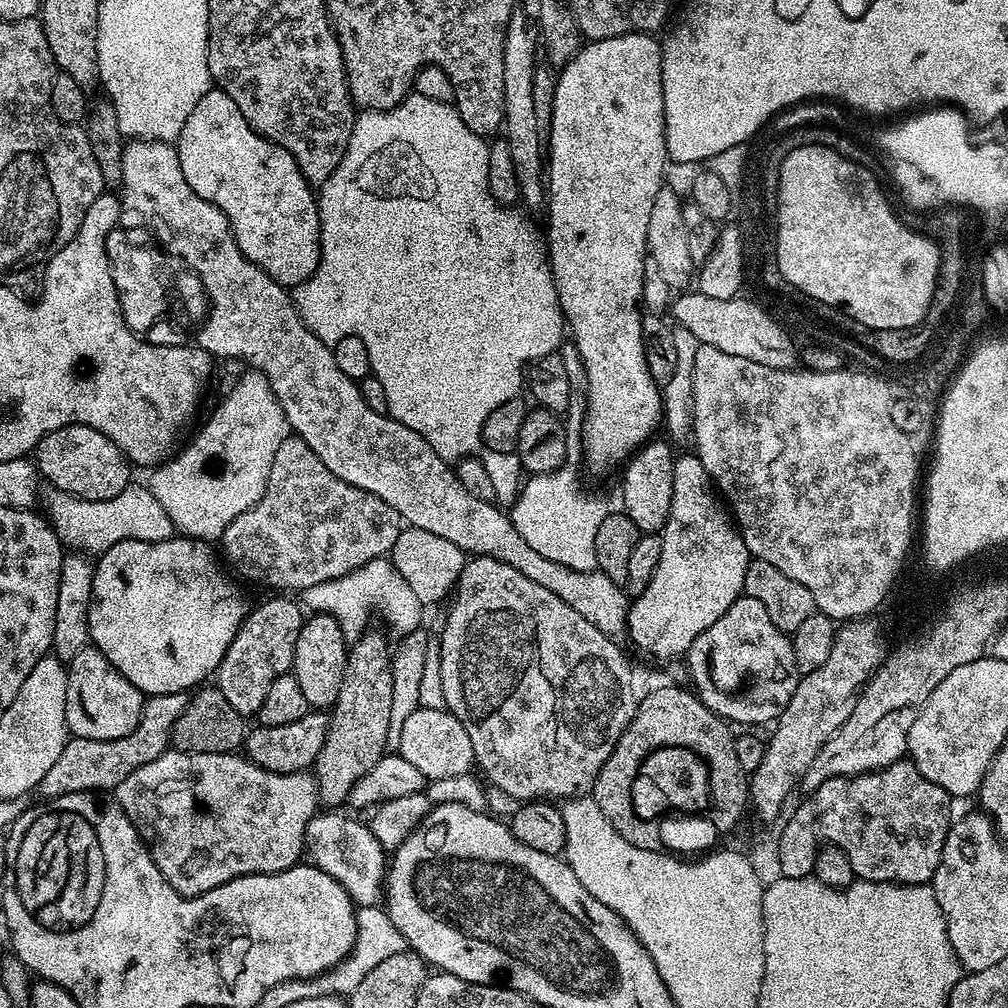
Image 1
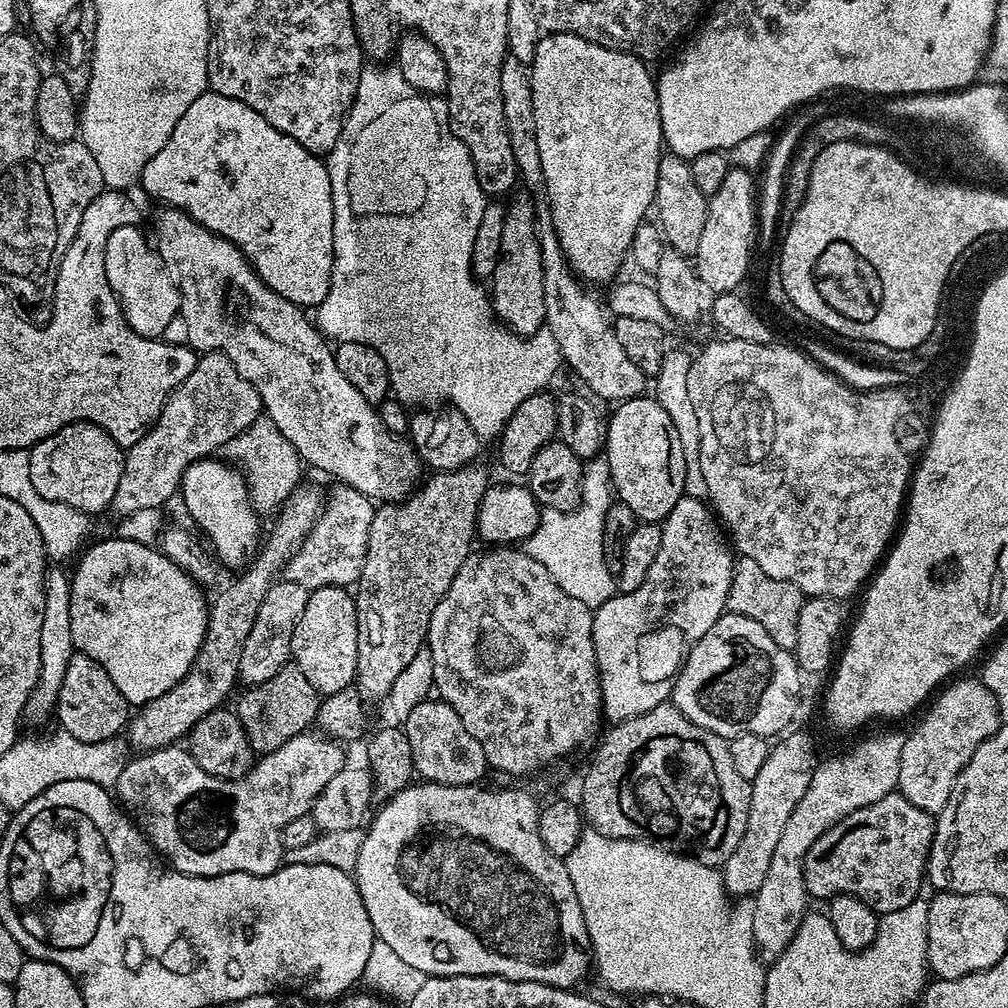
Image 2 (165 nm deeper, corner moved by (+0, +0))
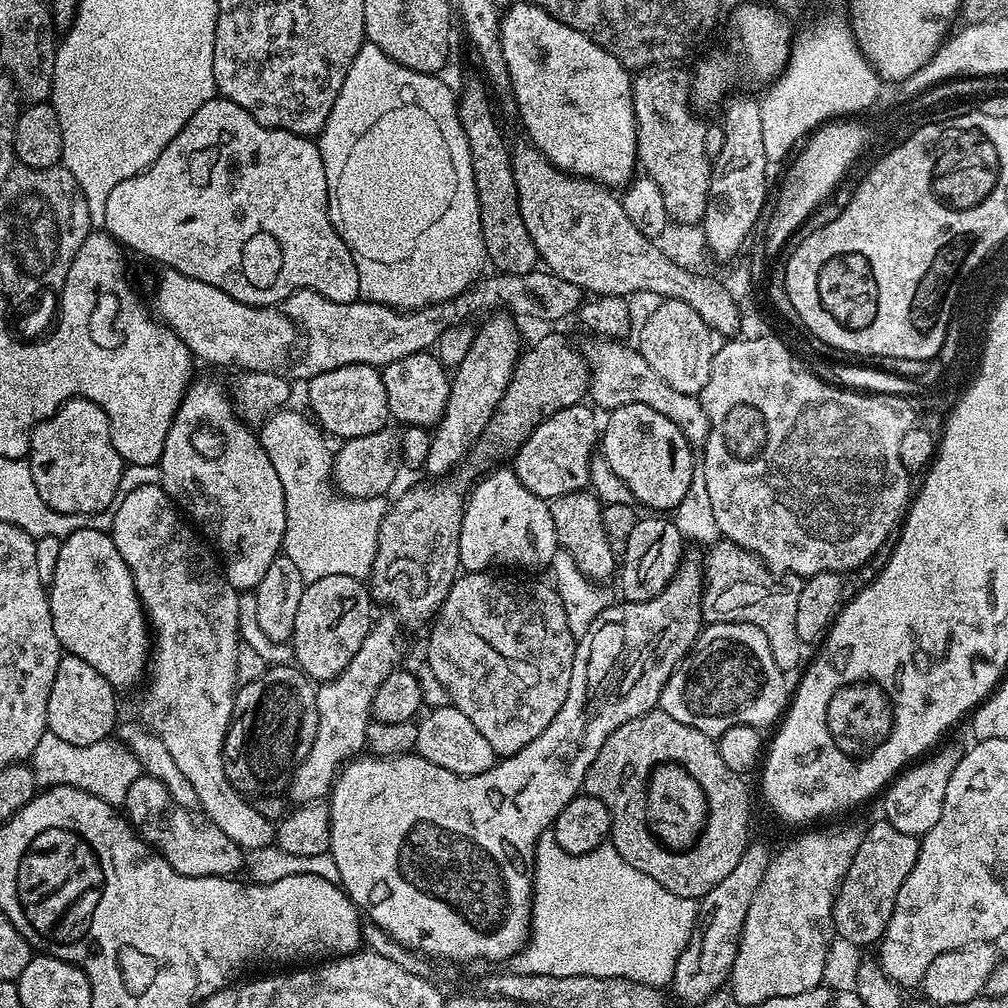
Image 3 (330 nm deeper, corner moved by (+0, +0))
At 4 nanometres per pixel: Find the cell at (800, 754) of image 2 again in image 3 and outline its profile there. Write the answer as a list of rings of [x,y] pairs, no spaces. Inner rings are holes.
[[[749,843],[742,858],[738,858],[738,866],[734,866],[734,870],[730,870],[730,874],[726,874],[726,878],[722,878],[722,882],[718,882],[718,886],[714,886],[714,890],[710,890],[699,901],[698,940],[700,936],[700,945],[697,946],[696,952],[688,950],[681,956],[679,962],[676,963],[676,972],[672,975],[670,985],[671,991],[676,991],[676,996],[682,1003],[704,1004],[723,984],[725,987],[736,961],[736,951],[740,948],[740,935],[744,929],[746,914],[750,914],[750,902],[754,902],[754,894],[758,894],[758,886],[762,886],[762,878],[768,869],[769,859],[770,851],[768,852],[766,845]]]

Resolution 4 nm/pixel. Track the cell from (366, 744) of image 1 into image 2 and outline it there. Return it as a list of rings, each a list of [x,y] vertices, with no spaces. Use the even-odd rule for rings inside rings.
[[[479,466],[454,469],[452,472],[433,471],[406,500],[384,502],[376,508],[370,524],[368,553],[360,579],[354,585],[356,617],[358,618],[358,666],[354,686],[365,702],[387,701],[391,687],[411,662],[414,654],[425,647],[434,606],[442,602],[454,574],[473,551],[472,539],[477,539],[476,519],[480,500],[490,487],[490,472]]]

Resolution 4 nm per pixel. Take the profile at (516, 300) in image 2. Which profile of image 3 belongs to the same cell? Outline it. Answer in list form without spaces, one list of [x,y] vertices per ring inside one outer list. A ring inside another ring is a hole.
[[[503,315],[490,317],[481,328],[475,329],[470,351],[454,369],[448,401],[443,416],[431,433],[432,445],[423,462],[423,467],[429,468],[436,475],[433,477],[440,478],[451,473],[448,471],[463,456],[465,459],[469,455],[472,445],[480,439],[484,427],[494,414],[516,368],[516,361],[520,359],[522,343],[520,344],[520,332],[516,329],[517,321],[511,315]]]

